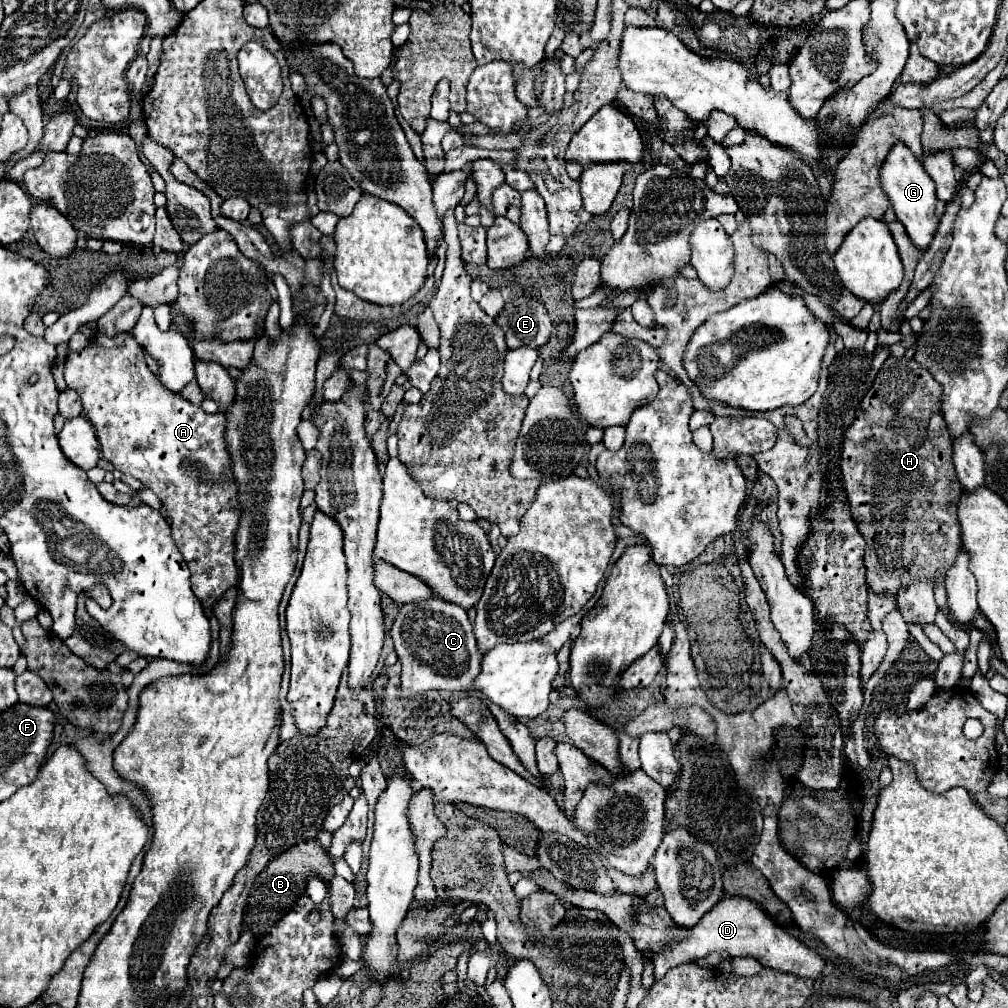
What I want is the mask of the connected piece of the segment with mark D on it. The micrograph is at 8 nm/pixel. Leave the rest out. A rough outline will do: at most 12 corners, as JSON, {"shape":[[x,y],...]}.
{"shape":[[724,897],[648,963],[654,979],[714,951],[816,979],[824,959],[754,901]]}

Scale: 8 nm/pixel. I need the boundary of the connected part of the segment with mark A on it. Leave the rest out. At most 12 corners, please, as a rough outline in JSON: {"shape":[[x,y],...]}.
{"shape":[[130,333],[68,351],[102,457],[172,517],[192,591],[238,585],[222,413]]}

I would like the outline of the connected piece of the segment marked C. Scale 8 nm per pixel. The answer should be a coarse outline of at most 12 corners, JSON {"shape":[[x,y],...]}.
{"shape":[[438,597],[390,629],[402,693],[474,691],[472,623]]}

